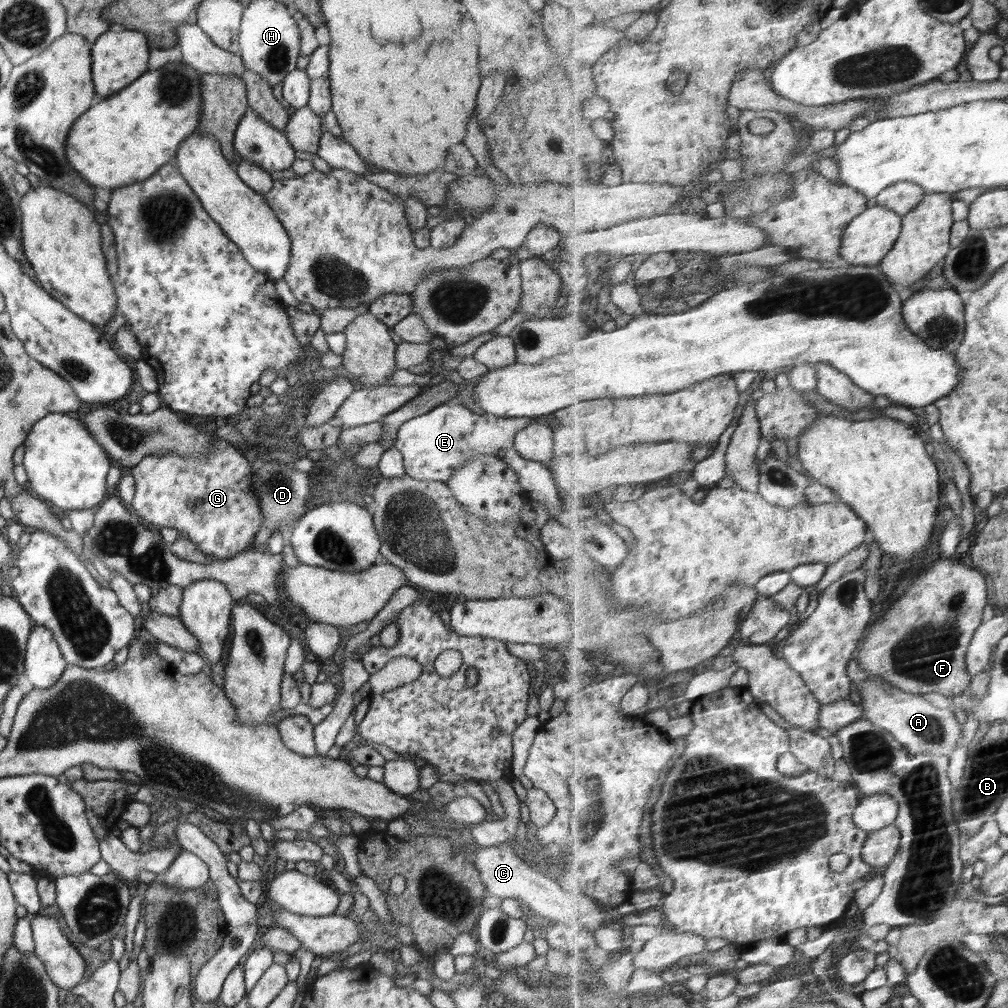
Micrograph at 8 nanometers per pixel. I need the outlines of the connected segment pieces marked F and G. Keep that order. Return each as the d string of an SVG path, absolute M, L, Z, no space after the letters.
M942 556L918 577L912 588L890 610L878 617L855 659L868 670L870 676L878 676L884 680L884 684L892 684L906 692L924 696L939 693L951 698L964 695L975 681L968 670L968 652L976 634L983 627L989 591L985 572L964 565L958 558Z
M213 436L213 444L209 454L203 456L182 456L179 452L164 454L149 454L132 467L135 495L130 509L151 527L176 528L182 536L197 544L206 555L216 558L228 558L239 552L246 551L254 541L254 536L263 526L263 512L257 494L251 487L253 481L253 466L244 455L238 452L232 443Z

